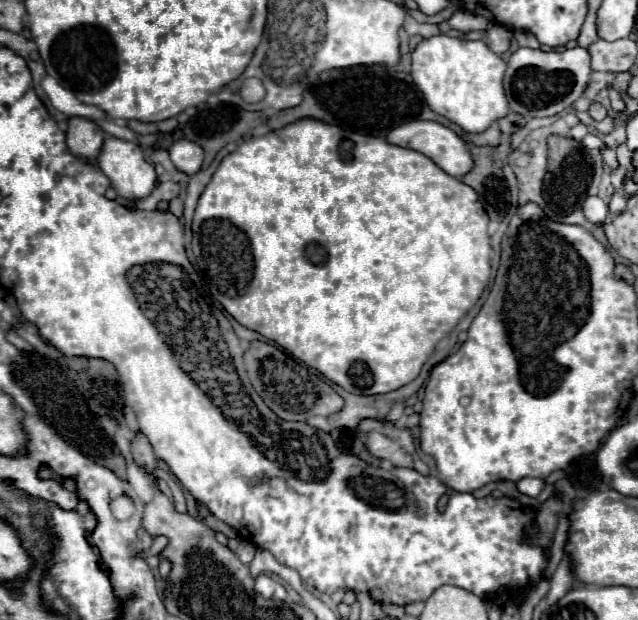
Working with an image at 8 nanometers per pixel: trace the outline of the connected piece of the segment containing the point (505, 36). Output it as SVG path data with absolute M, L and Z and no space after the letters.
M494 24L490 30L486 30L482 40L484 40L486 46L488 46L492 52L496 52L496 54L502 54L502 52L506 52L506 50L510 48L510 34L508 34L508 30L506 30L504 26L500 26L500 24Z

